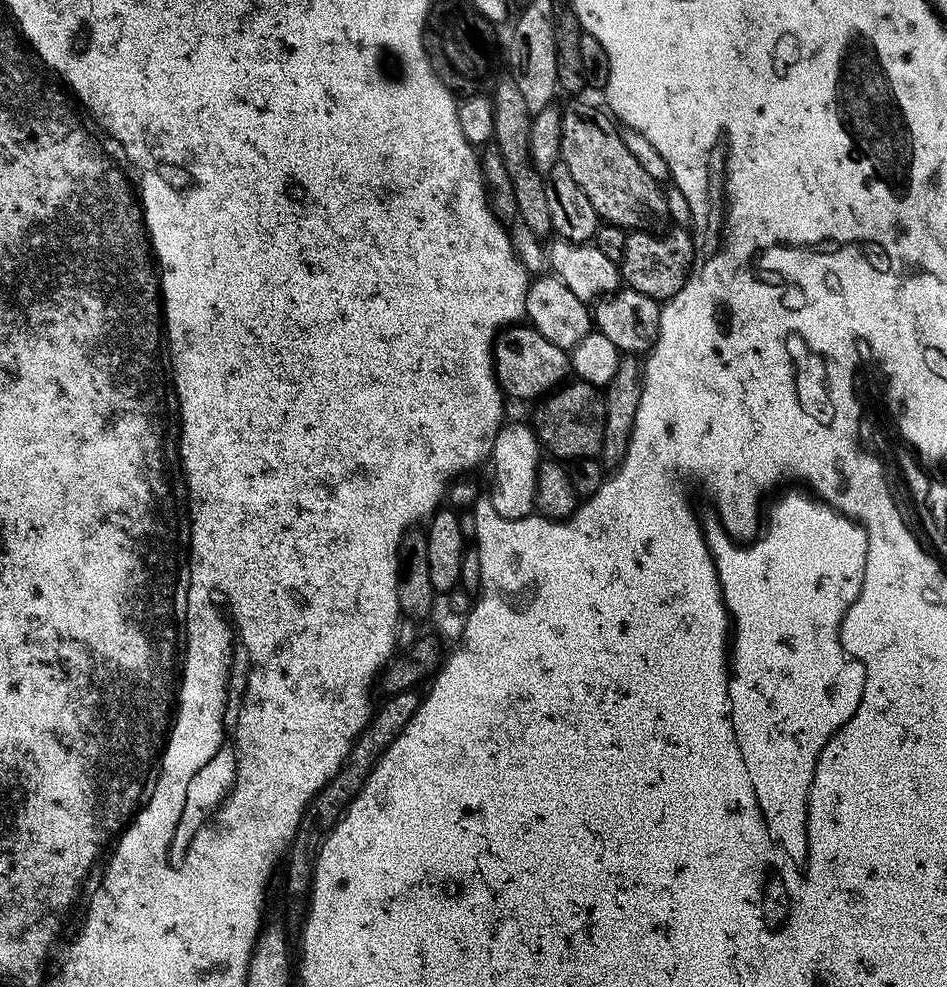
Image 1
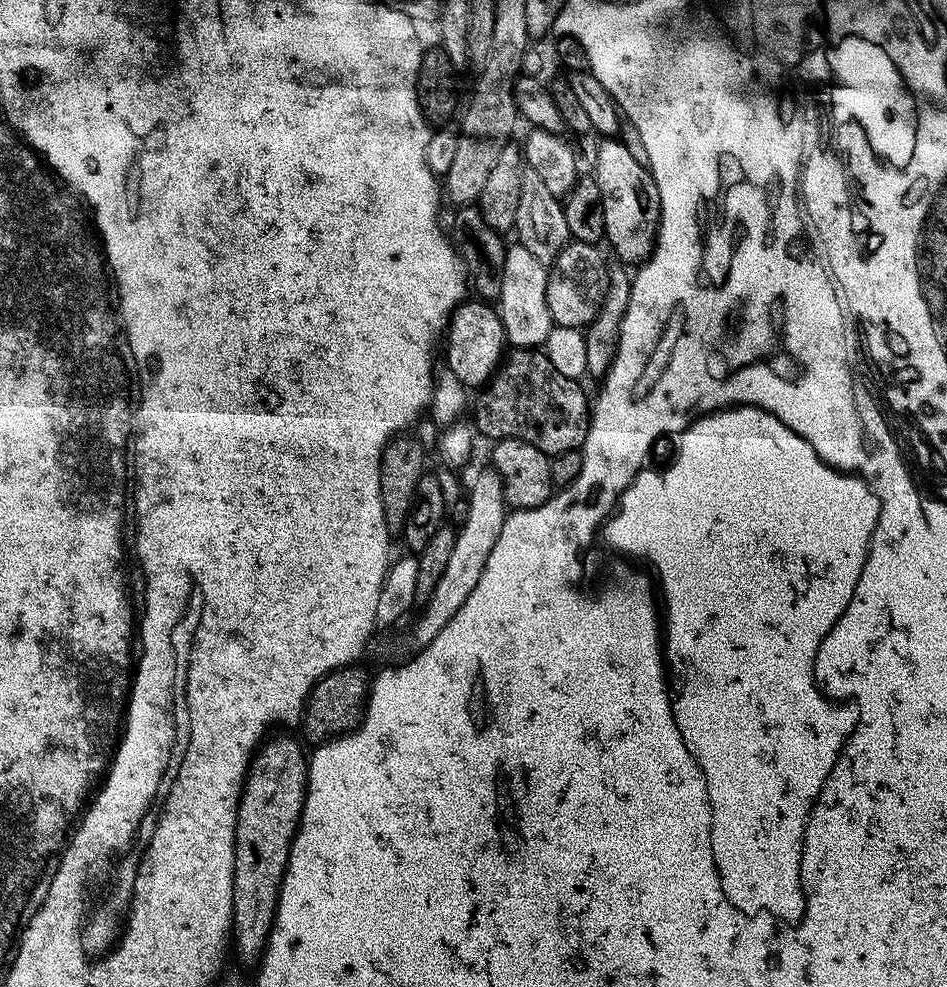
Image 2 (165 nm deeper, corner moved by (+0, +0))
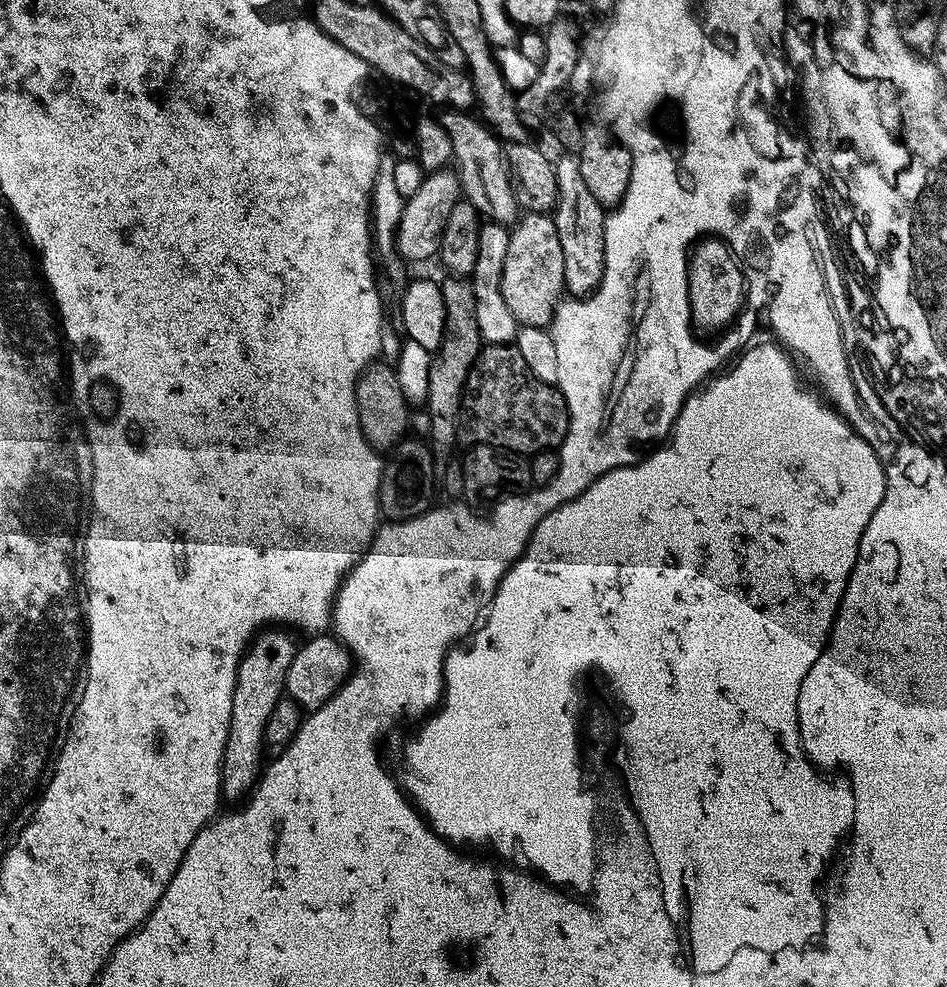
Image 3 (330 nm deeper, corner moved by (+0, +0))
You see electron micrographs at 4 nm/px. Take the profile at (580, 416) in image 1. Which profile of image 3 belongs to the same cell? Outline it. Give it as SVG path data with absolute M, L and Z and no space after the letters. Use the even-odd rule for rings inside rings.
M485 343L465 378L459 439L468 446L489 444L506 452L533 454L559 449L567 433L568 404L560 389L539 380L511 343Z

